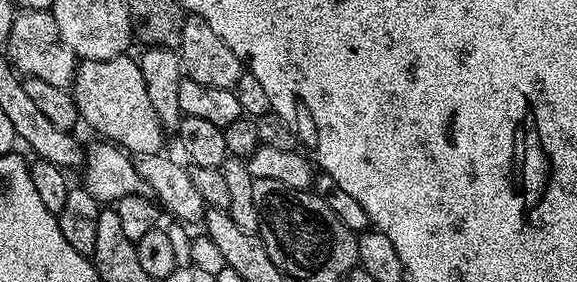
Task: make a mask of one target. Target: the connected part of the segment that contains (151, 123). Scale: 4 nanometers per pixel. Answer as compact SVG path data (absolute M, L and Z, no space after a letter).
M131 56L115 57L105 61L81 60L76 66L76 77L70 92L76 101L79 120L96 133L101 133L105 142L111 143L129 154L141 157L154 155L163 150L166 130L158 119L158 113L150 104L146 92L146 79L142 79L139 60Z

